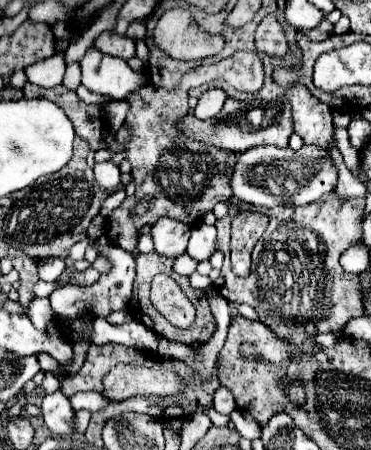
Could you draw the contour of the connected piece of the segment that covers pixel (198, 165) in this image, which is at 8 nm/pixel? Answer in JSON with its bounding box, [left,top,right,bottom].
[107,68,235,252]

